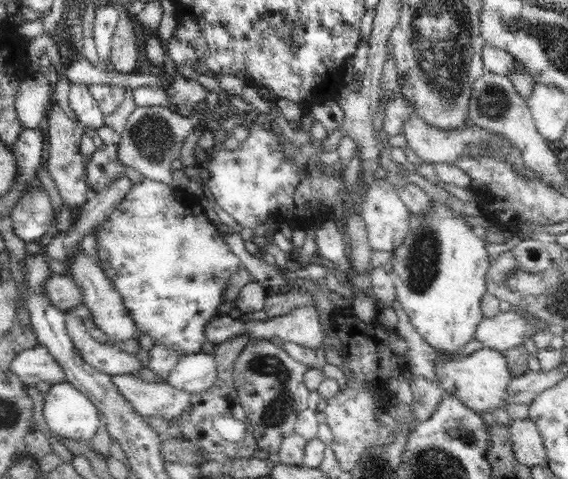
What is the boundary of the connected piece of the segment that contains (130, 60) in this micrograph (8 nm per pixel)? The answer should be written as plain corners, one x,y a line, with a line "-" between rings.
124,18
119,21
110,53
110,62
121,74
133,73
137,65
137,50
133,37
133,23

